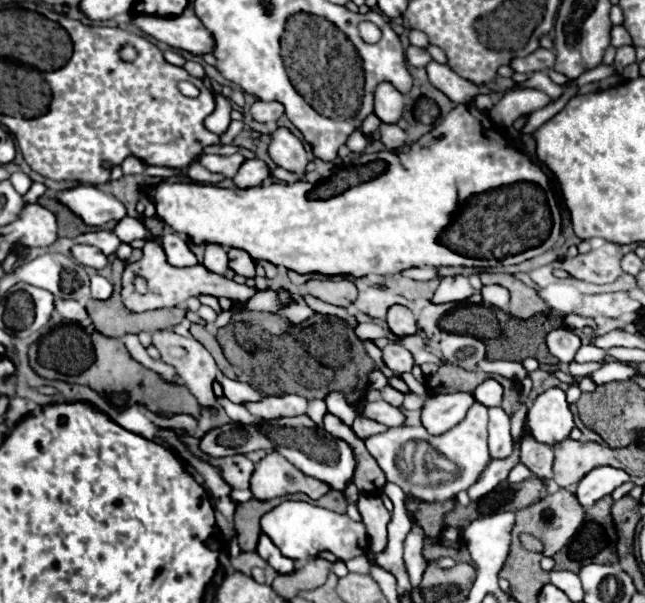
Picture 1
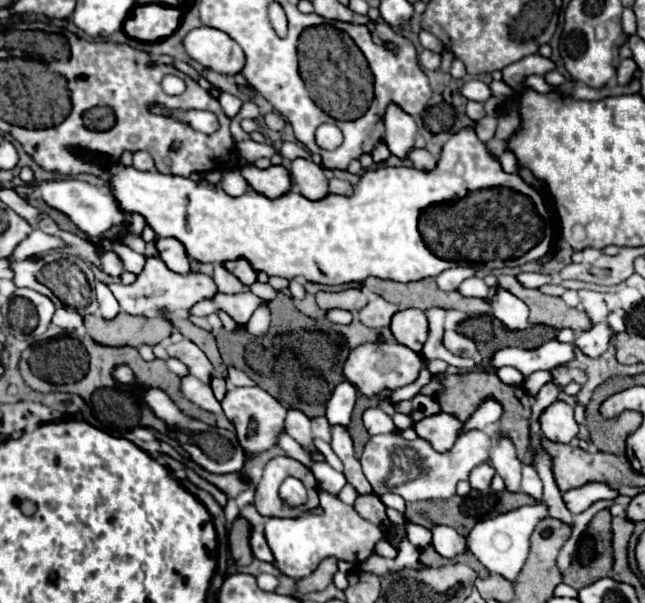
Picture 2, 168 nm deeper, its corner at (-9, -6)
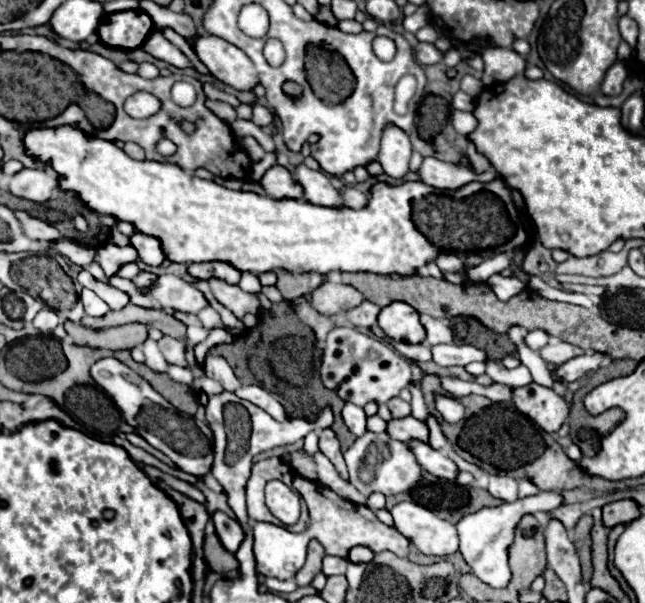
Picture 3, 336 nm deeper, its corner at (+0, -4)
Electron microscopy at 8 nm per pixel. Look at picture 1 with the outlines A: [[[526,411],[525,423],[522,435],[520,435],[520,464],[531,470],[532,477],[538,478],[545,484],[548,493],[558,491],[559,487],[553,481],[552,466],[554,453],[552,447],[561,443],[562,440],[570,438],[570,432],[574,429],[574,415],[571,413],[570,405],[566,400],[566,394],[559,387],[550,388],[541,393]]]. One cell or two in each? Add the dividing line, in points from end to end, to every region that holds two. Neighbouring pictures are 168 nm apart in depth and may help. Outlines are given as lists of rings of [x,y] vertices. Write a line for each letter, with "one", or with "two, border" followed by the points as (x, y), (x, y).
A: two, border (525, 422), (529, 433), (535, 439), (542, 443), (547, 443), (551, 447)

